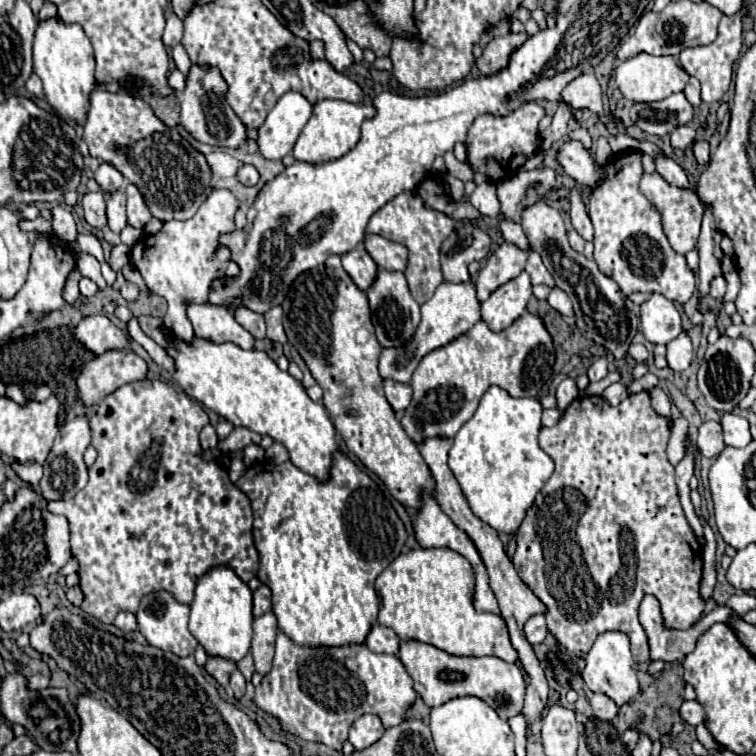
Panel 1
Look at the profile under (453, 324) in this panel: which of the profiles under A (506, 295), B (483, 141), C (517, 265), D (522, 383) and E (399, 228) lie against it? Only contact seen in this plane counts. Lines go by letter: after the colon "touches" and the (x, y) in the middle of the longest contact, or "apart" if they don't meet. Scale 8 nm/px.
A: touches (480, 311)
B: apart
C: touches (475, 293)
D: touches (441, 348)
E: touches (433, 293)

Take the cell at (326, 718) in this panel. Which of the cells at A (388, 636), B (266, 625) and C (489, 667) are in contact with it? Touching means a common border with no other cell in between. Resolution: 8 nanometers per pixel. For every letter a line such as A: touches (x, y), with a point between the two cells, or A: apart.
A: touches (378, 652)
B: touches (273, 654)
C: touches (408, 673)

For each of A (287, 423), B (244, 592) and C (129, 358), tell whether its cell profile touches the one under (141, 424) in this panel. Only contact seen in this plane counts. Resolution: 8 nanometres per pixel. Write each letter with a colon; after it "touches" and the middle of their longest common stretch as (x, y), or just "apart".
A: touches (188, 395)
B: touches (211, 569)
C: touches (120, 387)

